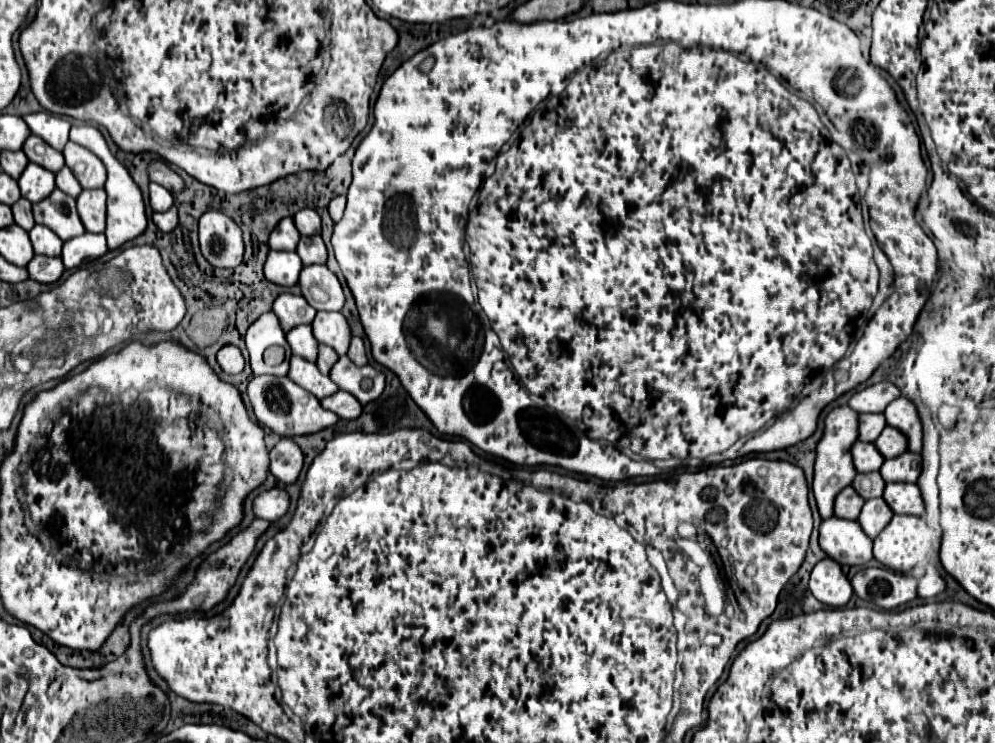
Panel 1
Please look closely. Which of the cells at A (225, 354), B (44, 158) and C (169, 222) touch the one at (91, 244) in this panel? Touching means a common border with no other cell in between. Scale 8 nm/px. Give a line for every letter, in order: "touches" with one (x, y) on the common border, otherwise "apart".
A: apart
B: apart
C: apart

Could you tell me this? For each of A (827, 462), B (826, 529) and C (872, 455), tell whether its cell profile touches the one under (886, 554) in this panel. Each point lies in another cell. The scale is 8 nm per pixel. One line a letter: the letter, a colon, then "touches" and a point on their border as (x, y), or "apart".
A: apart
B: touches (872, 550)
C: apart

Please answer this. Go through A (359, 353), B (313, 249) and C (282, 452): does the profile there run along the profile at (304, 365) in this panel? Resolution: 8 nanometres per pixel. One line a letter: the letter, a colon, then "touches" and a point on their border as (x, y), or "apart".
A: apart
B: apart
C: apart

